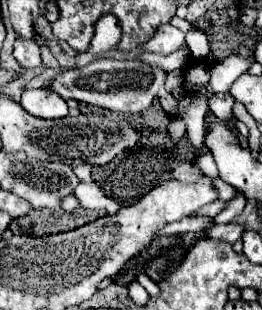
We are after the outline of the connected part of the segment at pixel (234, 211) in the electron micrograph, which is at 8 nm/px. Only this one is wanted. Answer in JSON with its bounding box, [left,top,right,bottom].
[216,191,246,223]

